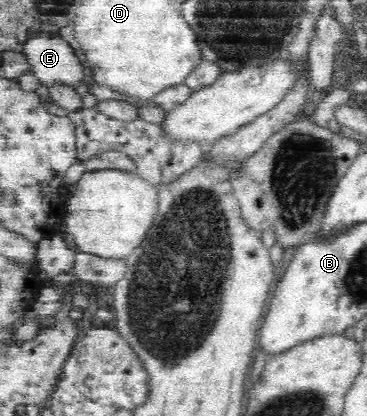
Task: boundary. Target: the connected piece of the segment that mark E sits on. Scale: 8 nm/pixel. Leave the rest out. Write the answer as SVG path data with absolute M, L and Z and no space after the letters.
M61 35L29 37L22 48L30 73L41 85L51 89L58 86L76 88L84 79L86 69L74 51Z

